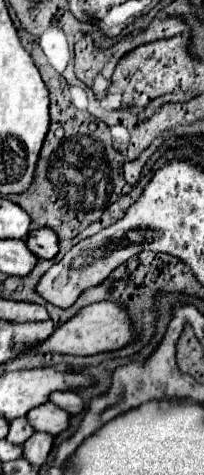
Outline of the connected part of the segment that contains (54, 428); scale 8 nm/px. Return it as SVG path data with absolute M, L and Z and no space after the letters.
M52 402L36 406L26 414L26 420L34 430L40 430L40 432L46 432L46 434L52 434L52 436L66 430L68 418L70 418L70 414L60 410Z

